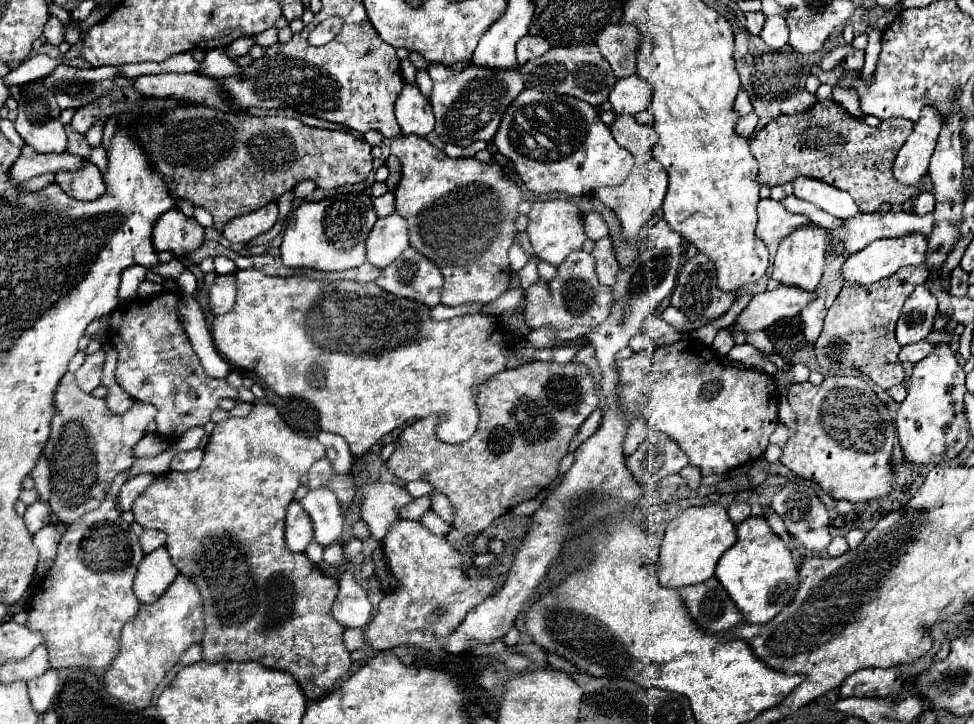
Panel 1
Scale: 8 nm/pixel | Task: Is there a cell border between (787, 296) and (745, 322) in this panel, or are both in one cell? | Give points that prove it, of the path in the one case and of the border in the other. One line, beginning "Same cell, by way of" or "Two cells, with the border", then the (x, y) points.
Same cell, by way of (764, 307)

